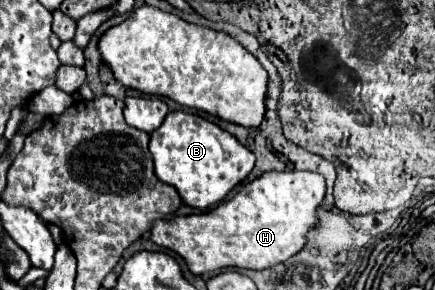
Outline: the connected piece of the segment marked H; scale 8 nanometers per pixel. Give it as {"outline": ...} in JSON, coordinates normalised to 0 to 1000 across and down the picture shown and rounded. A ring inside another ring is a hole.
{"outline":[[[611,593],[492,724],[359,759],[345,821],[354,841],[409,869],[441,945],[501,938],[533,917],[607,931],[657,903],[694,862],[703,800],[726,772],[726,717],[745,669],[745,607],[726,593]]]}

